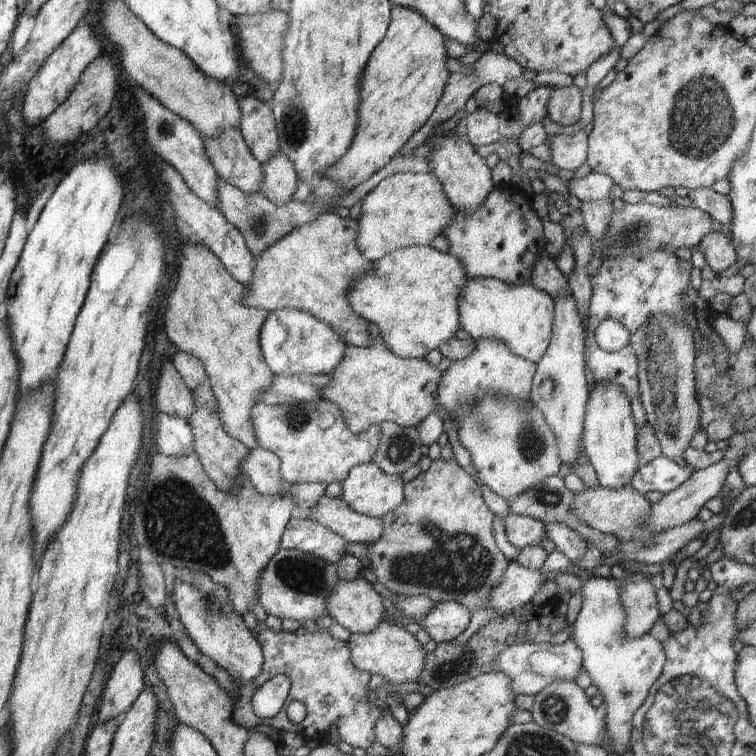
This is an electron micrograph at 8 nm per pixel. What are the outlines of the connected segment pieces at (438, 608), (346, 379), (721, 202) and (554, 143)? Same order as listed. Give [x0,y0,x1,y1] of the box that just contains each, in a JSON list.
[[419,602,471,643],[320,328,442,432],[687,188,735,226],[547,131,588,172]]

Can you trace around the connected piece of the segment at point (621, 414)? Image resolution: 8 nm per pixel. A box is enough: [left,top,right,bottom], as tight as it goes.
[582,382,640,490]

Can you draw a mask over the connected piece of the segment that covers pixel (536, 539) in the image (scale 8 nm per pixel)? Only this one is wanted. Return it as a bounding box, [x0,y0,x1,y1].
[504,513,550,550]

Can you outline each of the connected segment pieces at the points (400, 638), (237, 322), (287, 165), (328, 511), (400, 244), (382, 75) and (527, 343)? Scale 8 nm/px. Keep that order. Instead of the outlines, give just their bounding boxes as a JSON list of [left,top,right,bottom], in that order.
[[347,619,427,684],[164,244,274,450],[261,152,299,206],[301,496,384,546],[356,172,456,263],[325,5,450,191],[458,275,554,366]]

